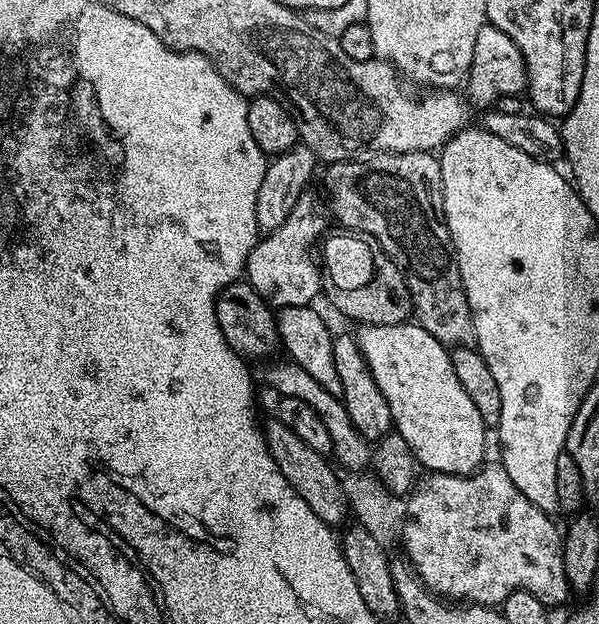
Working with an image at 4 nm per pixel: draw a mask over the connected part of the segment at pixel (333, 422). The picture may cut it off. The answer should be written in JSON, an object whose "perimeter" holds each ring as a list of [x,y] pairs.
{"perimeter":[[[292,362],[284,363],[273,364],[266,370],[266,382],[277,391],[278,397],[299,398],[299,402],[307,402],[307,406],[311,406],[311,410],[315,410],[315,414],[323,418],[323,426],[327,426],[327,434],[331,434],[332,455],[337,456],[336,463],[349,472],[364,473],[371,464],[371,444],[363,438],[363,434],[359,434],[359,430],[347,414],[345,405],[338,397],[327,394],[327,390],[323,390],[323,386],[319,386],[319,382],[315,382],[315,378],[311,378],[311,374],[303,370],[303,366]]]}

